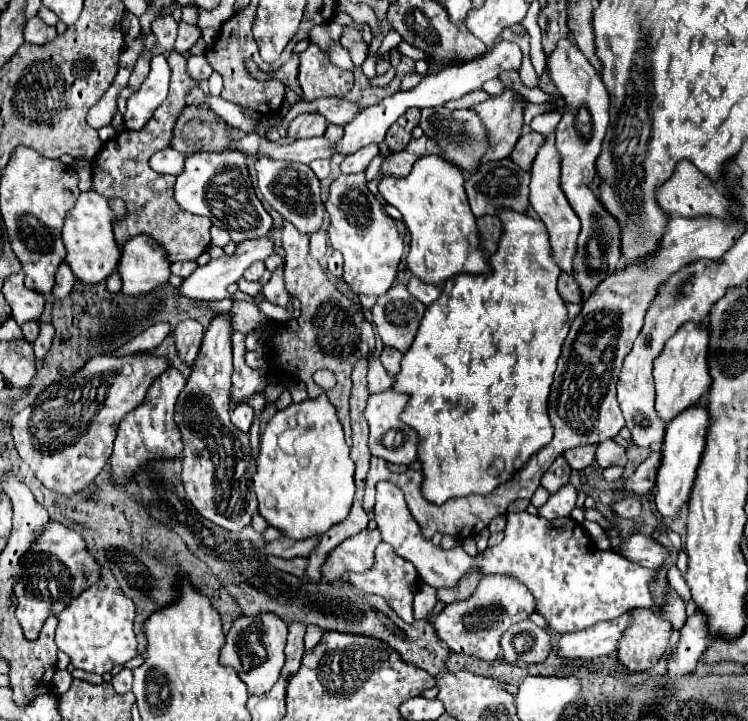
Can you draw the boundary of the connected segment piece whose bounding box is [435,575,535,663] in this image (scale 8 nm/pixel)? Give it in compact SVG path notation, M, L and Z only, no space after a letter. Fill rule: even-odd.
M493 575L489 579L481 579L469 599L447 605L435 619L435 633L449 645L453 653L471 655L491 663L501 657L501 633L505 633L509 625L525 621L533 611L533 595L529 595L527 587L513 583L513 579L501 579L501 575Z

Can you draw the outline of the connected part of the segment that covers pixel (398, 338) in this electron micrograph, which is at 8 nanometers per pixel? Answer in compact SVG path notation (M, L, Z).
M397 283L377 299L371 313L373 327L377 329L383 345L405 353L415 339L419 321L425 313L425 305L413 299L403 283Z

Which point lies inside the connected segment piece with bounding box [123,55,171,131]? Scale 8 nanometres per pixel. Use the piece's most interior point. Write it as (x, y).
(140, 107)

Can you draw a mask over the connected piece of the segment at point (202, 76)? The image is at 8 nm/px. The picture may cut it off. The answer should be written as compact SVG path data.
M189 57L187 59L187 73L189 73L191 79L201 83L201 81L209 79L213 69L209 69L209 63L203 57Z

